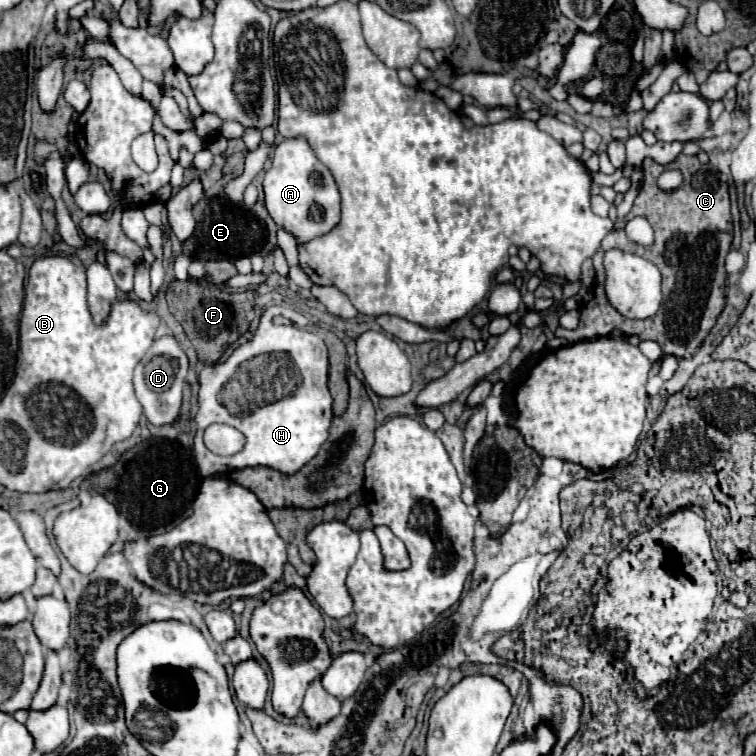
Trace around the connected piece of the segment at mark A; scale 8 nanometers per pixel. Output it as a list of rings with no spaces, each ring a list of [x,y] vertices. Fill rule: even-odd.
[[[286,138],[274,148],[272,168],[264,176],[264,194],[266,208],[274,222],[294,234],[300,242],[326,234],[340,220],[340,194],[336,182],[304,138]],[[312,174],[320,176],[320,184],[312,184]],[[312,204],[320,204],[320,208],[324,208],[324,220],[312,220]]]

